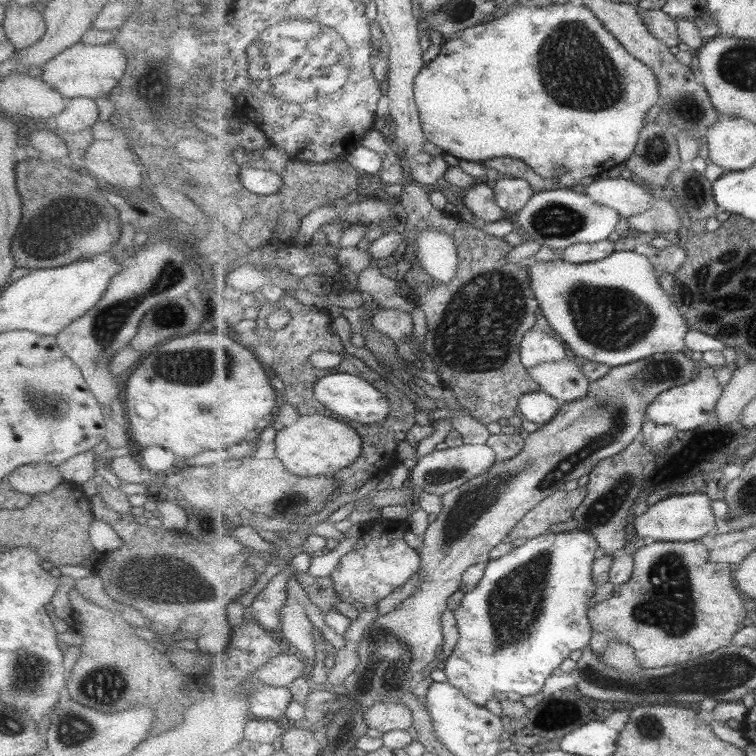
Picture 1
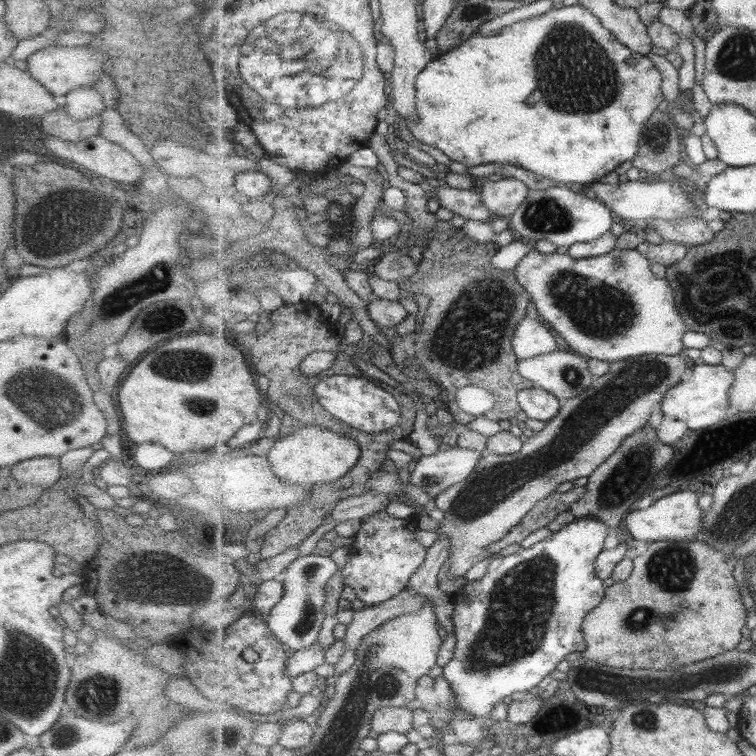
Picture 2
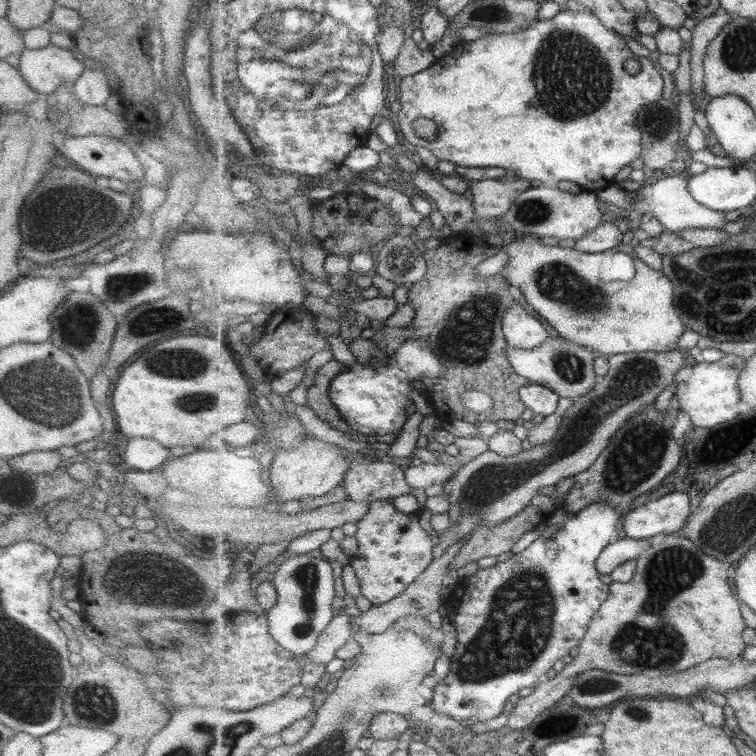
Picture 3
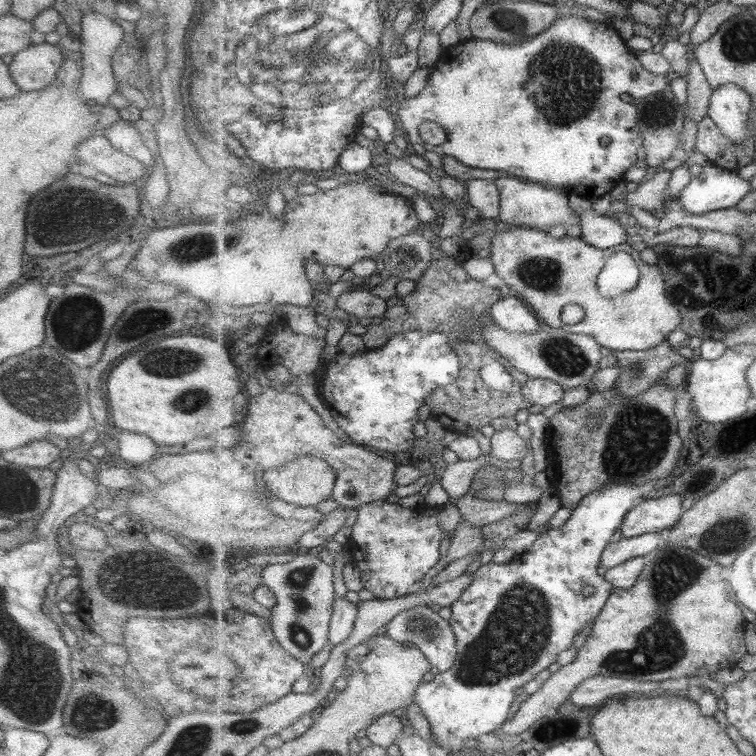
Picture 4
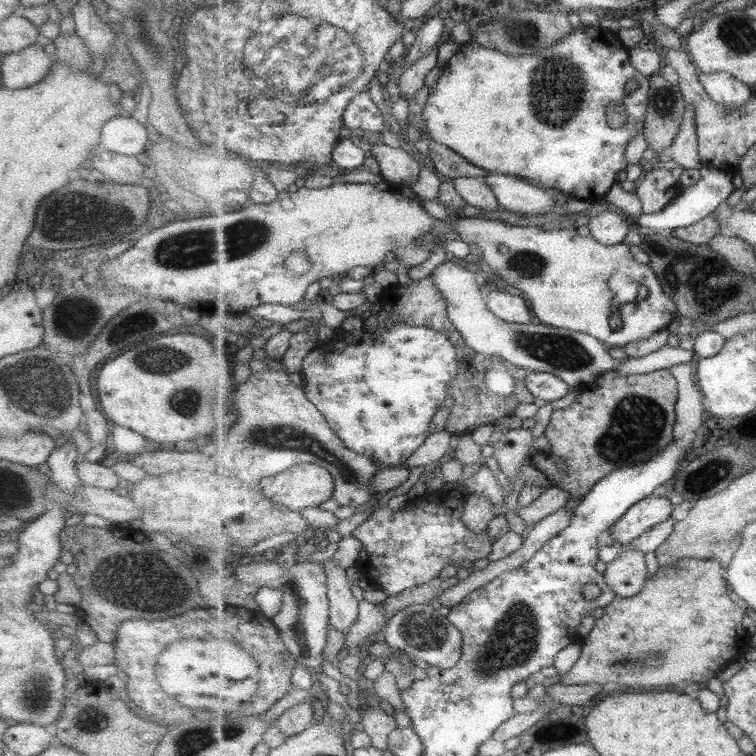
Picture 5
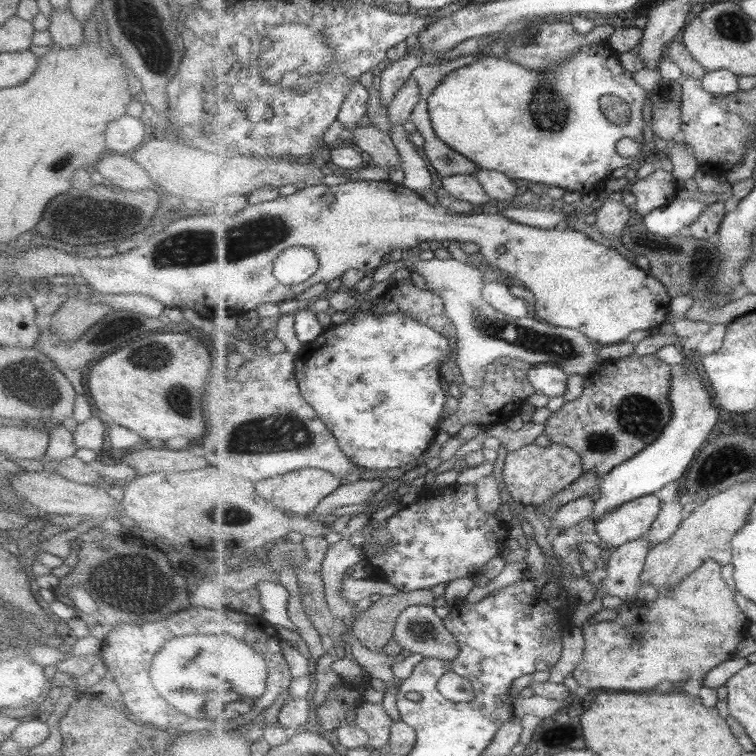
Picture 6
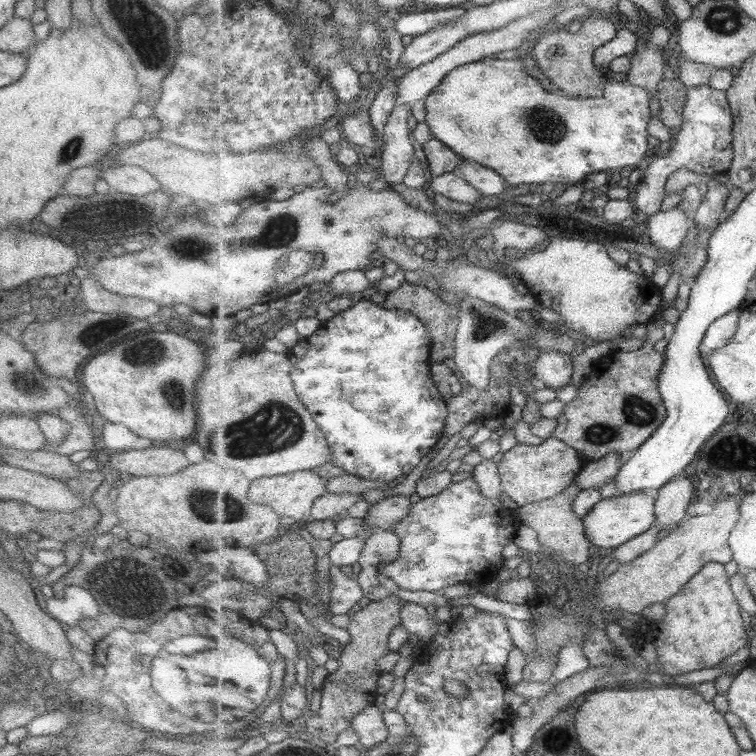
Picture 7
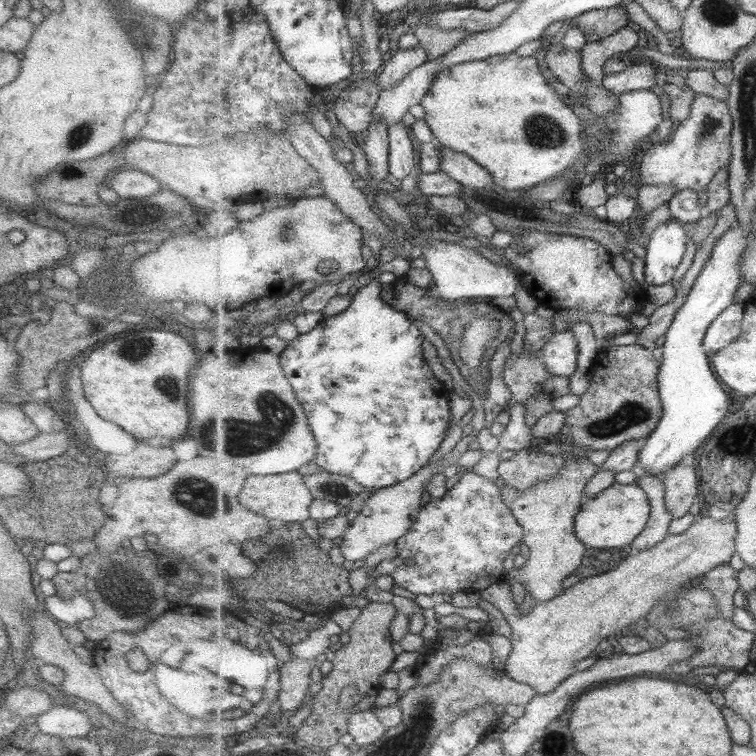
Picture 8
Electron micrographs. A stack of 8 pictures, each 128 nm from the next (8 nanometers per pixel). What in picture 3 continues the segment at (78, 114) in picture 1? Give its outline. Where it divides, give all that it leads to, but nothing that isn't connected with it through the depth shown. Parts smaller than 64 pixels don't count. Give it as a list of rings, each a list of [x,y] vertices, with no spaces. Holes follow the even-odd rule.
[[[85,68],[72,87],[74,98],[88,108],[102,107],[113,92],[102,73],[88,68]]]

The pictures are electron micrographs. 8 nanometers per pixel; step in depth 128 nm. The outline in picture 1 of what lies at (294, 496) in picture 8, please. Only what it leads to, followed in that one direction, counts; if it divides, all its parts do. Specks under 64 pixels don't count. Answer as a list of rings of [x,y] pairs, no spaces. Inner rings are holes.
[[[307,415],[287,427],[277,426],[275,456],[283,461],[287,471],[302,477],[337,475],[340,468],[357,462],[363,450],[362,436],[341,418]]]

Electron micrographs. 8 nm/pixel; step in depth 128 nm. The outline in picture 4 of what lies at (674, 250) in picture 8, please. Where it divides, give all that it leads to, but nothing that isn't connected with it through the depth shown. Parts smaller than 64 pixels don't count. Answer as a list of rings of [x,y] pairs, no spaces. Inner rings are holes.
[[[706,164],[681,194],[681,205],[693,214],[736,207],[749,195],[750,185],[737,171]]]

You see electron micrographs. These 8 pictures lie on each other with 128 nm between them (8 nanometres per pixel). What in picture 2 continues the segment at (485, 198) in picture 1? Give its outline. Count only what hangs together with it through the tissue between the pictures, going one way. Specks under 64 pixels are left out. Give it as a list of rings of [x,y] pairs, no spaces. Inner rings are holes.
[[[444,184],[443,186],[439,186],[438,188],[434,189],[435,192],[433,195],[436,198],[439,198],[439,201],[441,201],[441,208],[447,208],[453,214],[457,214],[457,216],[461,216],[463,218],[466,218],[467,220],[474,220],[474,221],[486,221],[489,216],[491,216],[491,211],[489,210],[489,207],[485,206],[485,203],[483,203],[483,195],[481,193],[472,190],[463,190],[459,188],[453,188],[449,187],[447,184]]]

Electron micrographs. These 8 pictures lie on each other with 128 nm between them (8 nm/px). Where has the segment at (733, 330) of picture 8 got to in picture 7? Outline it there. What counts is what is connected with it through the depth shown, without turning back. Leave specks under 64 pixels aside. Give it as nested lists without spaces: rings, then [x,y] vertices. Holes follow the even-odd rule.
[[[744,306],[737,308],[737,310],[729,312],[729,314],[722,316],[712,324],[703,341],[703,357],[708,358],[713,355],[714,350],[723,348],[729,344],[729,341],[733,339],[733,335],[737,333],[741,313],[743,313],[744,308]]]

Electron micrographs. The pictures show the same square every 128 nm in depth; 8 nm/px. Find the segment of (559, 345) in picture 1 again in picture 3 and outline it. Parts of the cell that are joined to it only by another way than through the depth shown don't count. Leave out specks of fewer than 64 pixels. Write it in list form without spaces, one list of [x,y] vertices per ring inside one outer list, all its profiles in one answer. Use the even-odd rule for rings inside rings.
[[[519,302],[513,304],[511,310],[507,310],[504,330],[511,346],[525,350],[531,350],[550,338],[541,319],[531,316]]]

